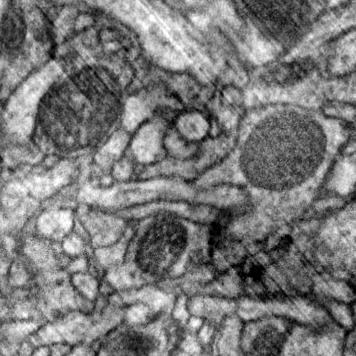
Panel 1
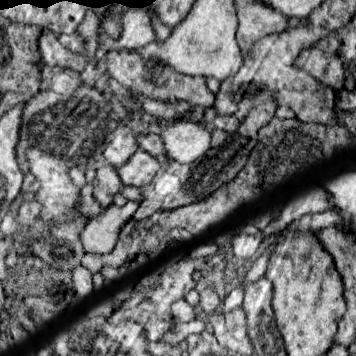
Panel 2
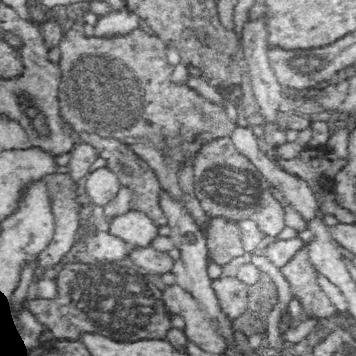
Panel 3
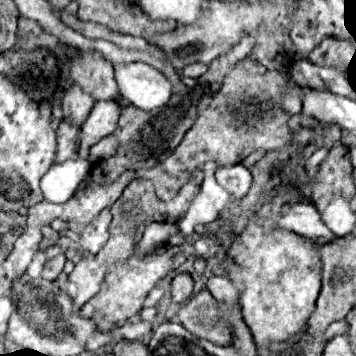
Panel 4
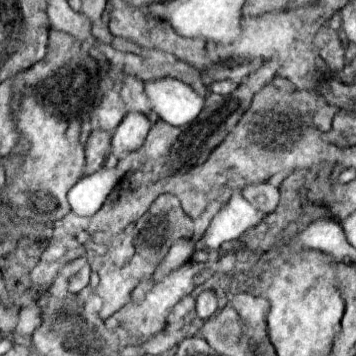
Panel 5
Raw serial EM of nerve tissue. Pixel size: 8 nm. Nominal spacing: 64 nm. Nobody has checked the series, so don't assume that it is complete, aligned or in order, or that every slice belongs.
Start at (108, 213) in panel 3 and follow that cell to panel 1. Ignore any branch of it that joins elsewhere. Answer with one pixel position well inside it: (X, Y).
(176, 145)

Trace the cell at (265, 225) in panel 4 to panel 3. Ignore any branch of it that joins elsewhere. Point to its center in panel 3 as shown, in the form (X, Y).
(299, 15)

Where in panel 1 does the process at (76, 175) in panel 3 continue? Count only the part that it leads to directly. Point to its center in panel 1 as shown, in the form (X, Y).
(228, 123)

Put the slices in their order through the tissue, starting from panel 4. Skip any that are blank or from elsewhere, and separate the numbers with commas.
4, 5, 2, 3, 1

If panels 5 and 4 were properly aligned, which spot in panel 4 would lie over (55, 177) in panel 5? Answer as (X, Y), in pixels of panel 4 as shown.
(27, 164)

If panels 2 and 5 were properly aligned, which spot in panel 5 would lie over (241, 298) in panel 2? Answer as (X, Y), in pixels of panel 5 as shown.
(238, 310)

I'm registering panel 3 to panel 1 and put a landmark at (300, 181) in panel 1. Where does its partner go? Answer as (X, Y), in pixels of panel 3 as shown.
(129, 67)

